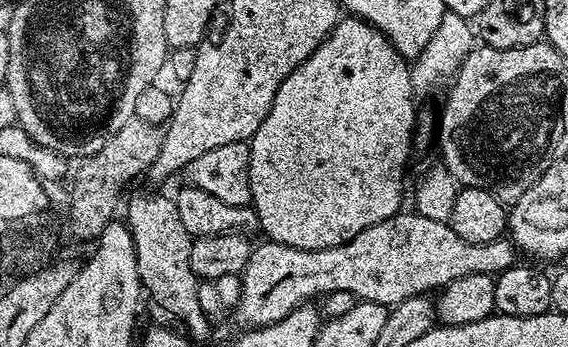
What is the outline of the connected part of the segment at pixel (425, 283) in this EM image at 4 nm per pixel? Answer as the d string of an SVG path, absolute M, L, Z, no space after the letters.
M398 211L395 216L383 219L379 223L375 223L371 227L367 227L363 231L359 231L359 235L355 235L351 240L345 241L342 245L335 247L327 247L326 249L296 249L290 245L284 245L278 241L271 241L268 239L262 240L262 245L259 244L254 248L253 253L249 257L249 262L244 271L239 274L239 296L235 306L237 317L242 321L242 326L256 327L259 325L270 325L279 319L283 319L287 315L291 315L291 311L295 311L301 305L310 304L313 297L321 297L324 293L350 293L353 299L360 299L362 301L370 301L371 303L379 303L386 307L392 307L403 303L403 299L411 299L412 297L420 297L422 295L432 294L432 289L436 291L444 290L445 286L450 285L455 279L463 279L463 275L487 275L493 277L496 274L502 273L510 266L516 264L517 249L513 243L505 237L491 243L467 243L467 239L459 239L459 235L455 235L453 226L448 221L436 221L435 219L424 218L423 215L416 211Z

